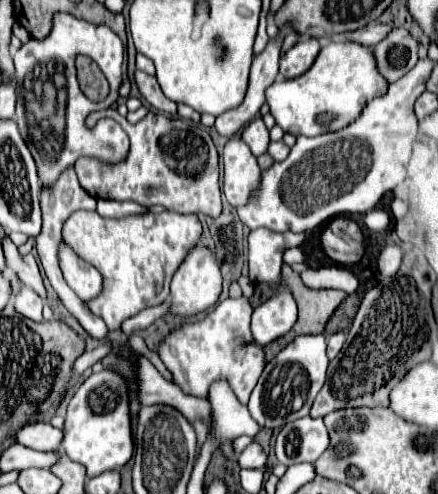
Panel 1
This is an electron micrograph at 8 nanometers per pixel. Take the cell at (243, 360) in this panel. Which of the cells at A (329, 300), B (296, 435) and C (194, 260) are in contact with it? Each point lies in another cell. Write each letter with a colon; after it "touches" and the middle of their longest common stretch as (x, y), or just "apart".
A: touches (264, 354)
B: apart
C: touches (203, 313)

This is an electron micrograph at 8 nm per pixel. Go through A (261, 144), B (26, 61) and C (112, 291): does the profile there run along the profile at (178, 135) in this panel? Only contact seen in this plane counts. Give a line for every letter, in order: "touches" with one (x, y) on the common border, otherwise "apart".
A: apart
B: touches (95, 125)
C: touches (185, 213)

